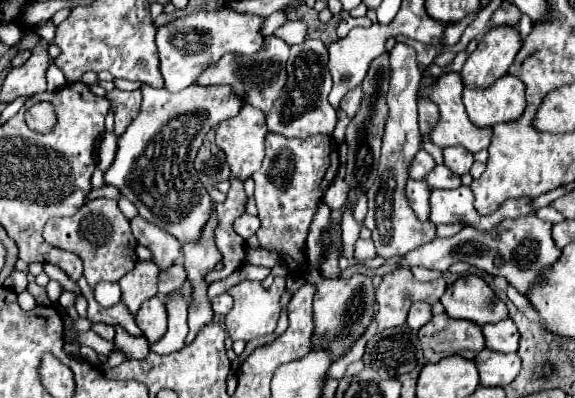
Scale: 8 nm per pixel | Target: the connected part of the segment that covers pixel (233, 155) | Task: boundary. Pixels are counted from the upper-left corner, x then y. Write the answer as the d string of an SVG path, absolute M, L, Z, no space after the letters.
M243 105L243 109L237 113L237 117L231 117L227 121L219 123L217 129L217 145L219 149L225 151L231 173L245 181L251 177L259 167L265 157L265 137L267 137L267 125L265 125L265 113L259 109L253 109L251 105Z

